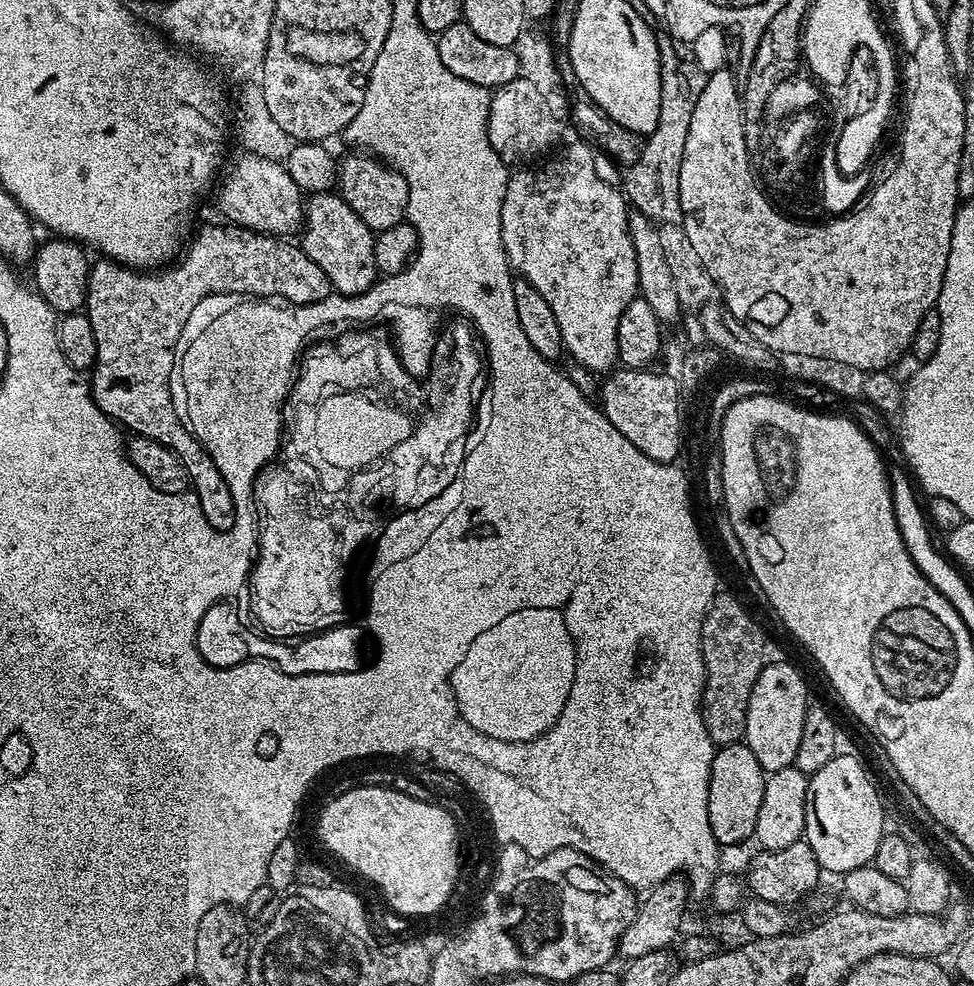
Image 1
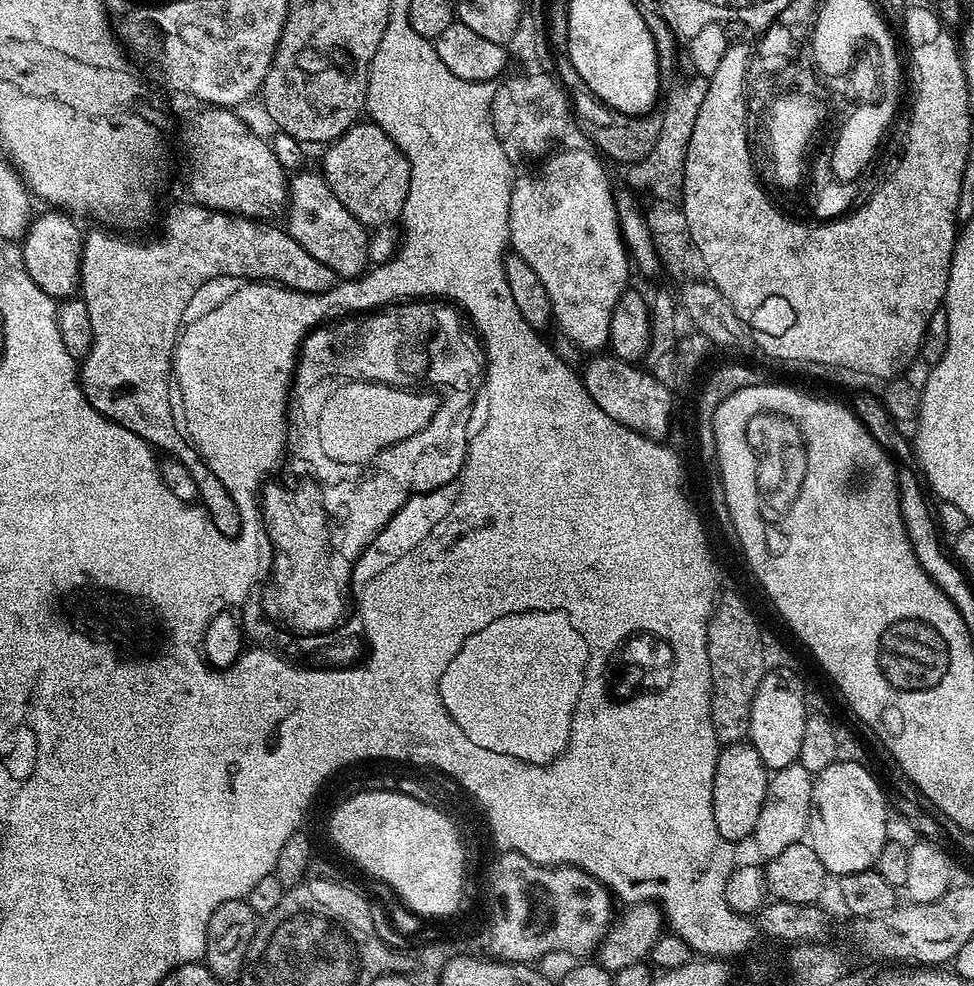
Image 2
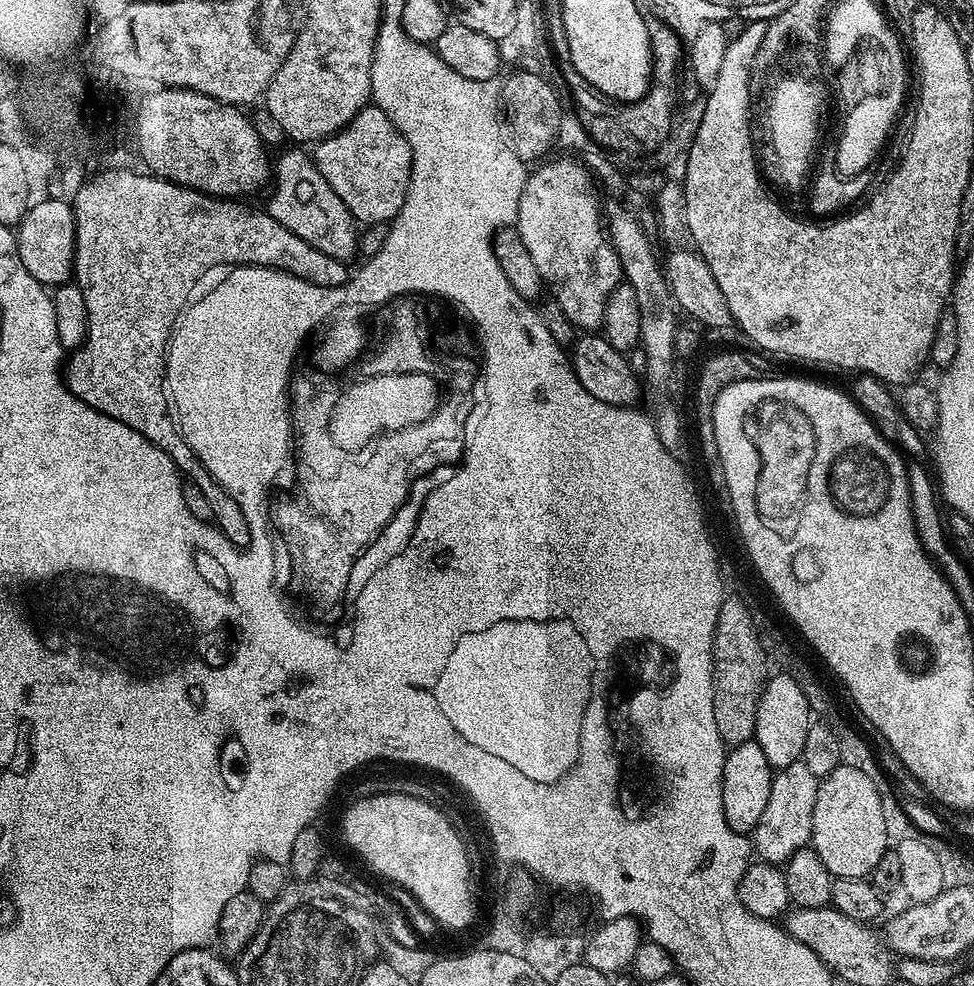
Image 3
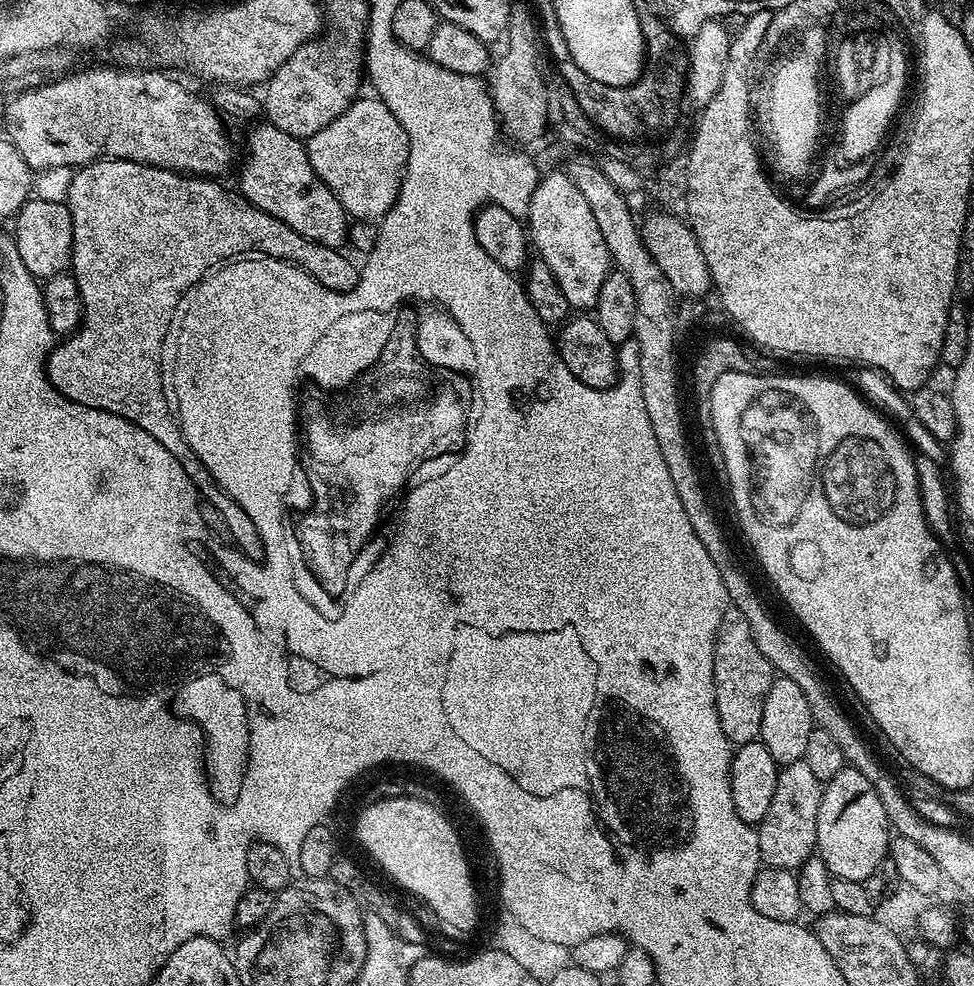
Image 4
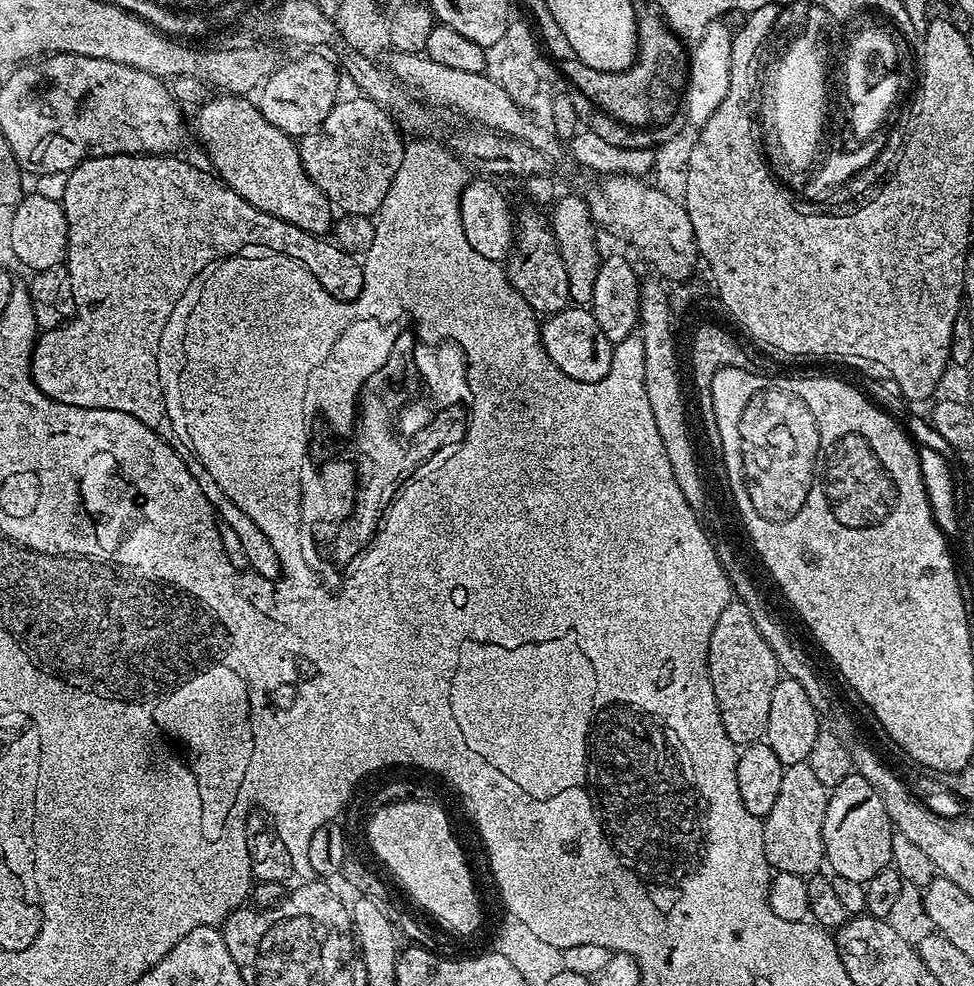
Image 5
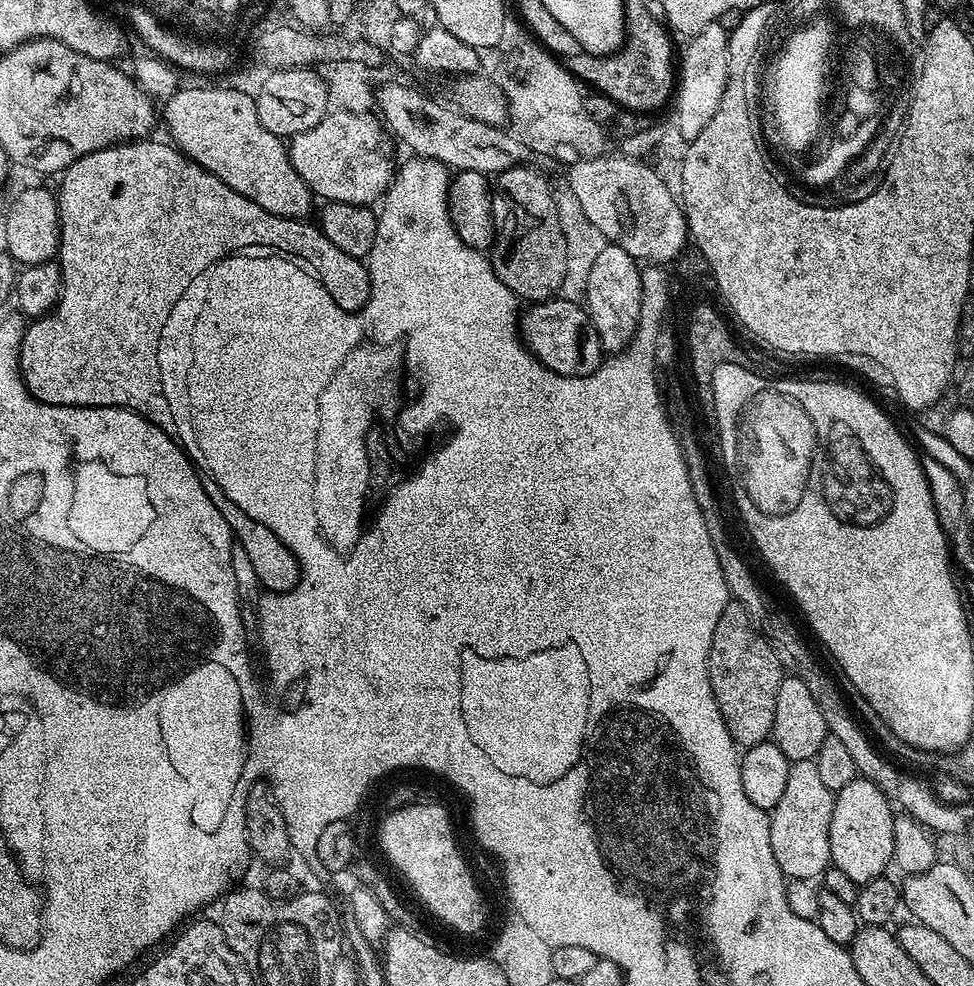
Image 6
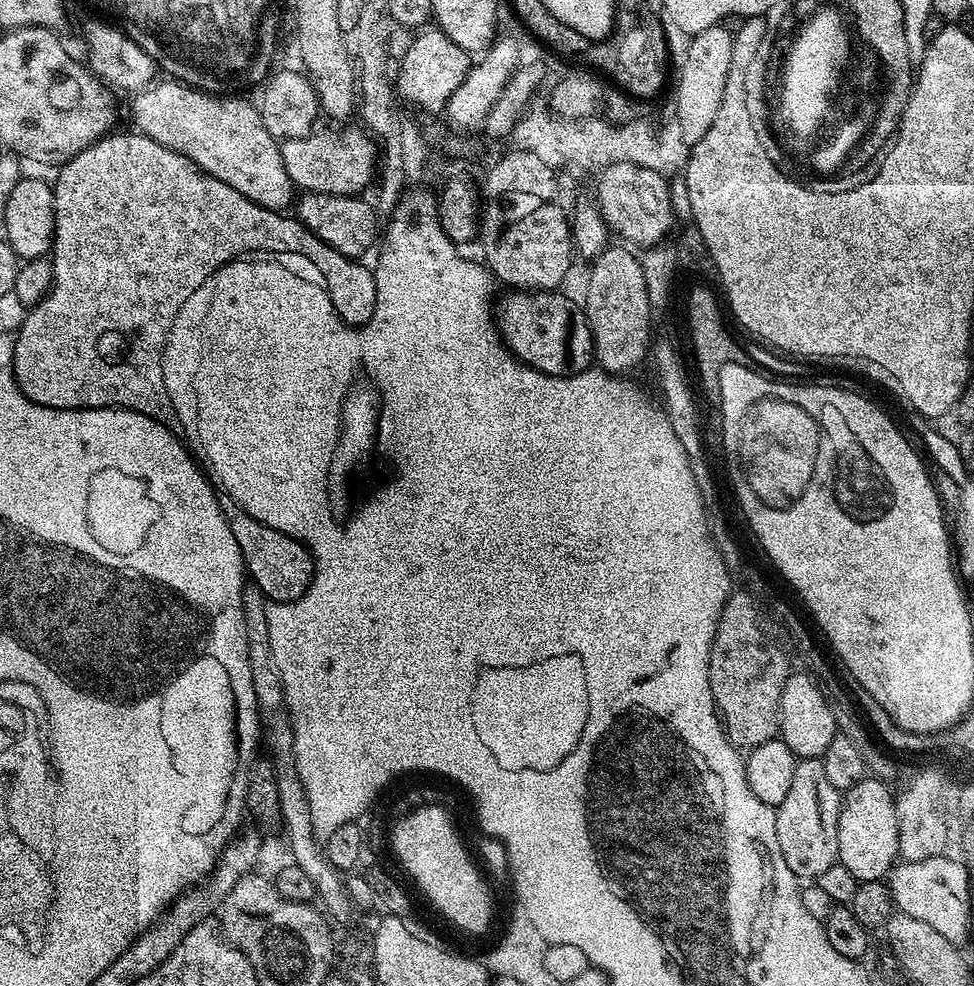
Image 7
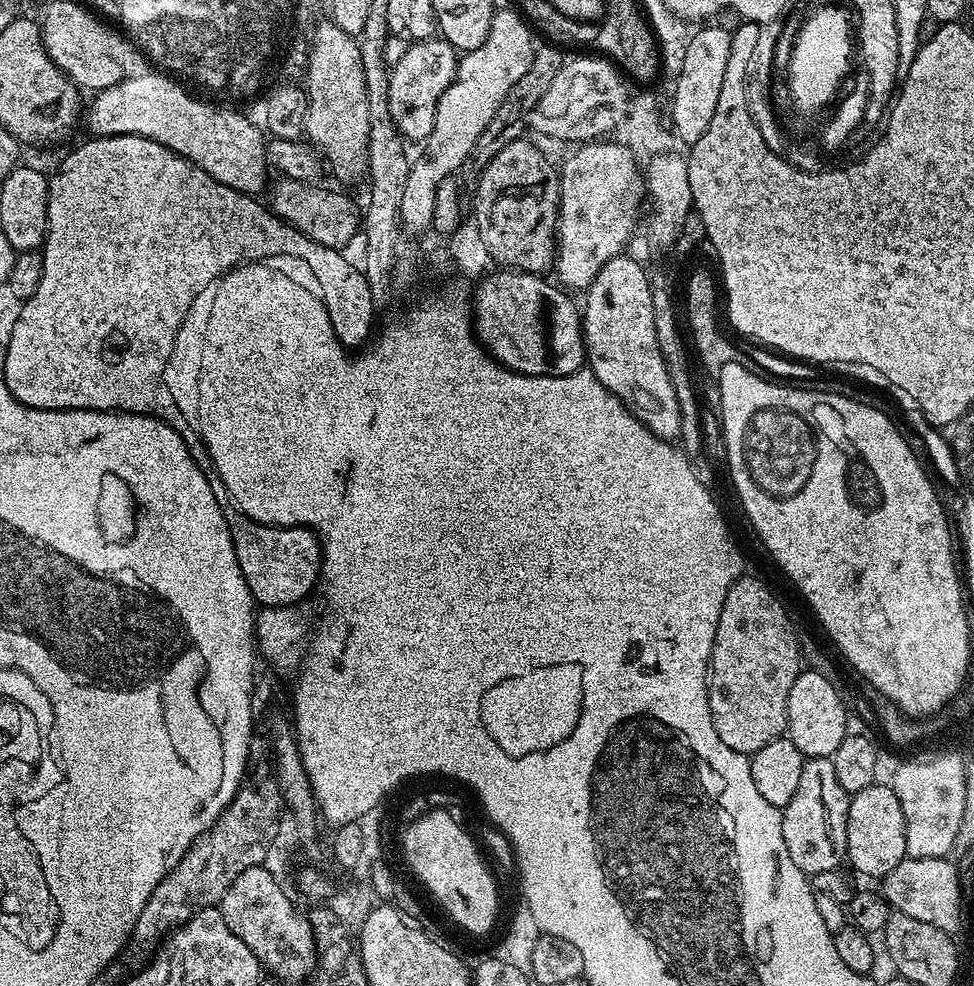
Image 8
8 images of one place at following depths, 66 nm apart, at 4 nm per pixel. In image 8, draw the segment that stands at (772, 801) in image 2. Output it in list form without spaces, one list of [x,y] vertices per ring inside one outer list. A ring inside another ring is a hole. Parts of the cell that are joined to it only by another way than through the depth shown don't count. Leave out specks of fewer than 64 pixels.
[[[809,756],[802,766],[798,790],[782,810],[782,838],[794,866],[807,877],[834,870],[846,860],[846,818],[850,794],[842,790],[834,774],[831,759],[826,756]]]

